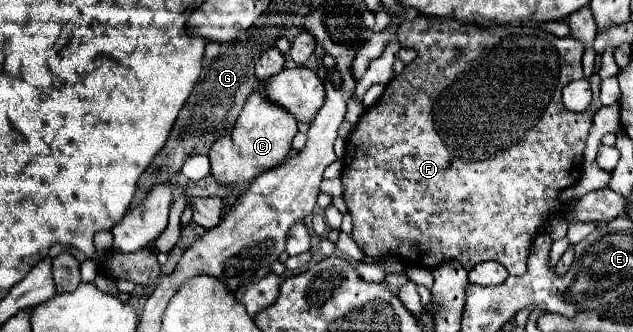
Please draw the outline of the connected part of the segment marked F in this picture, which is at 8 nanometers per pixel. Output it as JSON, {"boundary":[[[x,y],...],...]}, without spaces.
{"boundary":[[[416,17],[412,21],[402,21],[398,29],[398,41],[402,47],[414,49],[416,57],[412,63],[404,67],[400,75],[396,75],[388,85],[380,101],[366,109],[360,117],[358,125],[350,133],[346,141],[344,169],[342,169],[342,185],[344,185],[344,201],[354,221],[352,237],[362,247],[368,257],[392,253],[394,257],[420,267],[436,267],[446,259],[460,261],[464,267],[472,269],[482,261],[498,261],[502,263],[510,275],[526,273],[526,259],[532,237],[546,225],[546,219],[560,215],[562,205],[558,201],[558,193],[566,187],[572,187],[582,173],[582,153],[586,145],[588,131],[592,127],[594,113],[602,107],[600,103],[600,79],[588,79],[592,85],[592,107],[584,113],[566,111],[562,105],[562,89],[576,81],[584,79],[582,73],[582,53],[584,49],[562,49],[564,41],[554,39],[540,27],[524,27],[524,25],[466,25],[456,19],[426,19]]]}

